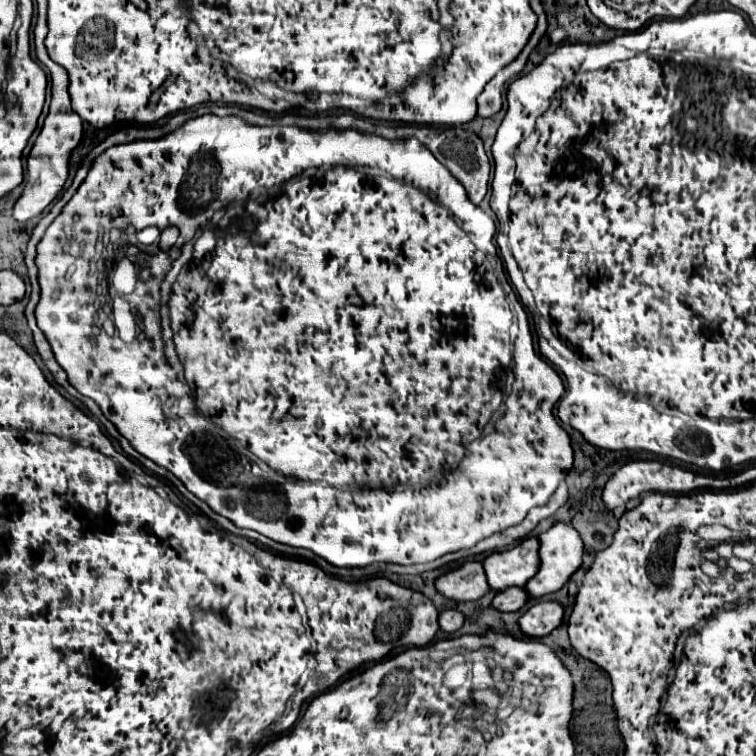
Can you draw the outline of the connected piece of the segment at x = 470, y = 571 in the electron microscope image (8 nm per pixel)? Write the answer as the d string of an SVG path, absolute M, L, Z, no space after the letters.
M467 561L461 567L435 579L435 589L451 601L477 601L487 591L483 565L479 561Z

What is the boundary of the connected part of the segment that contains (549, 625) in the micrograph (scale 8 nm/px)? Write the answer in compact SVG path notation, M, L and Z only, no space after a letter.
M535 603L519 619L519 629L531 639L541 639L561 625L563 607L559 603Z

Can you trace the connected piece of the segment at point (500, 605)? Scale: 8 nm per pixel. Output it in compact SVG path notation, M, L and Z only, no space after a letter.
M513 587L495 595L491 607L497 611L519 611L527 601L527 593L521 587Z

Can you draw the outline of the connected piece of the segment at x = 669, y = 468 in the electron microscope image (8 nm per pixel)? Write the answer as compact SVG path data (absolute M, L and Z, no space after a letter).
M629 461L625 463L617 473L613 473L603 489L603 501L609 509L617 509L623 507L627 501L639 497L645 491L661 491L661 493L689 493L693 489L725 489L721 483L729 483L727 489L735 487L731 483L731 479L719 479L719 477L703 477L703 475L695 475L687 469L681 469L677 465L665 465L659 461Z

